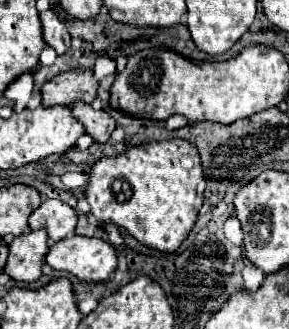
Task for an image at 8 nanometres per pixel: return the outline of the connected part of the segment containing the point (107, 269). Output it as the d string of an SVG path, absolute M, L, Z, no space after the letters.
M78 234L68 236L68 238L52 244L48 254L46 254L46 264L50 268L54 268L54 270L68 272L68 274L76 276L84 284L106 282L112 276L112 272L116 270L116 266L118 266L116 252L114 252L114 248L108 242L104 242L100 238L82 238Z

